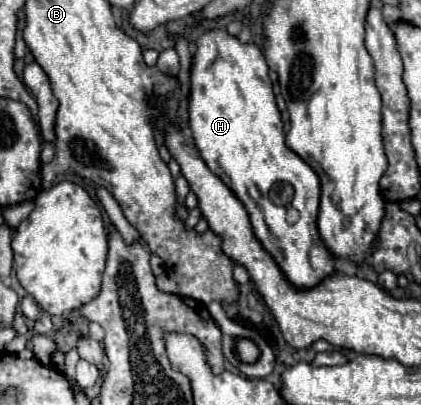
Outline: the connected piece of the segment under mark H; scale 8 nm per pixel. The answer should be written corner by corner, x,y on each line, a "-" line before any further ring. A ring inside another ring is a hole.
222,28
208,30
196,38
196,52
190,68
188,126
202,160
244,202
254,234
274,256
284,276
298,288
312,288
322,282
322,278
332,274
334,258
322,244
316,228
320,180
318,174
284,144
282,118
272,92
268,64
256,44
242,44
236,36
230,36
-
290,206
300,212
300,220
296,224
286,222
286,212

